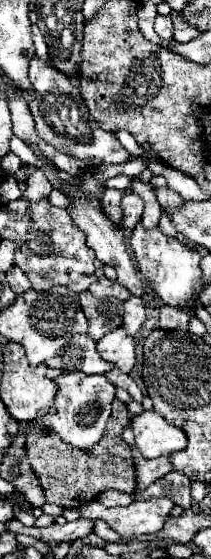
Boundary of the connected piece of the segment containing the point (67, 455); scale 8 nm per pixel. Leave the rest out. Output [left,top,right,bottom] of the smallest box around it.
[25,399,137,509]

